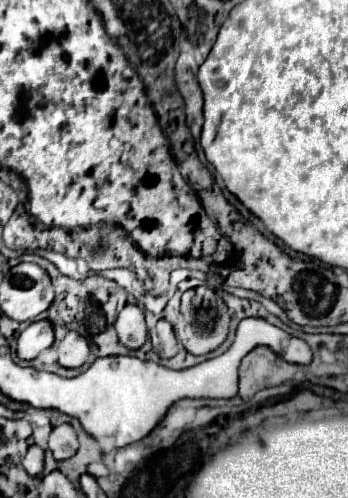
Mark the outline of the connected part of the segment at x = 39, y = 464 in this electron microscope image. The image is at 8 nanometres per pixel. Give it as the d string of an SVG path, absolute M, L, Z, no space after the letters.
M32 445L24 457L24 469L28 471L28 475L38 477L42 473L44 467L44 451L38 445Z

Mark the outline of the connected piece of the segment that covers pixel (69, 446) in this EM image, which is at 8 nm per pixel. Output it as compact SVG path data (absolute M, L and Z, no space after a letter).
M68 423L54 427L50 433L50 439L48 439L48 449L52 451L54 459L58 459L58 461L74 457L78 451L78 437L76 437L74 427Z

